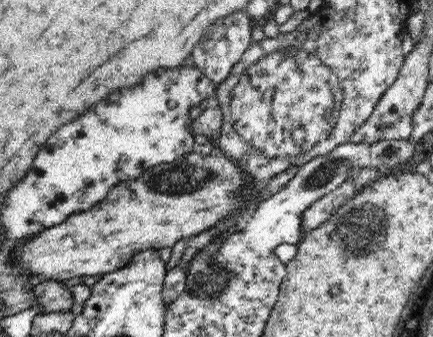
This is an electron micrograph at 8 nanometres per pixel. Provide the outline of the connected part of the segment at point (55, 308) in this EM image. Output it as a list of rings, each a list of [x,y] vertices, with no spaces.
[[[45,280],[32,285],[31,289],[37,294],[37,303],[32,306],[42,305],[43,311],[38,314],[49,312],[69,311],[73,305],[73,293],[64,281]]]

